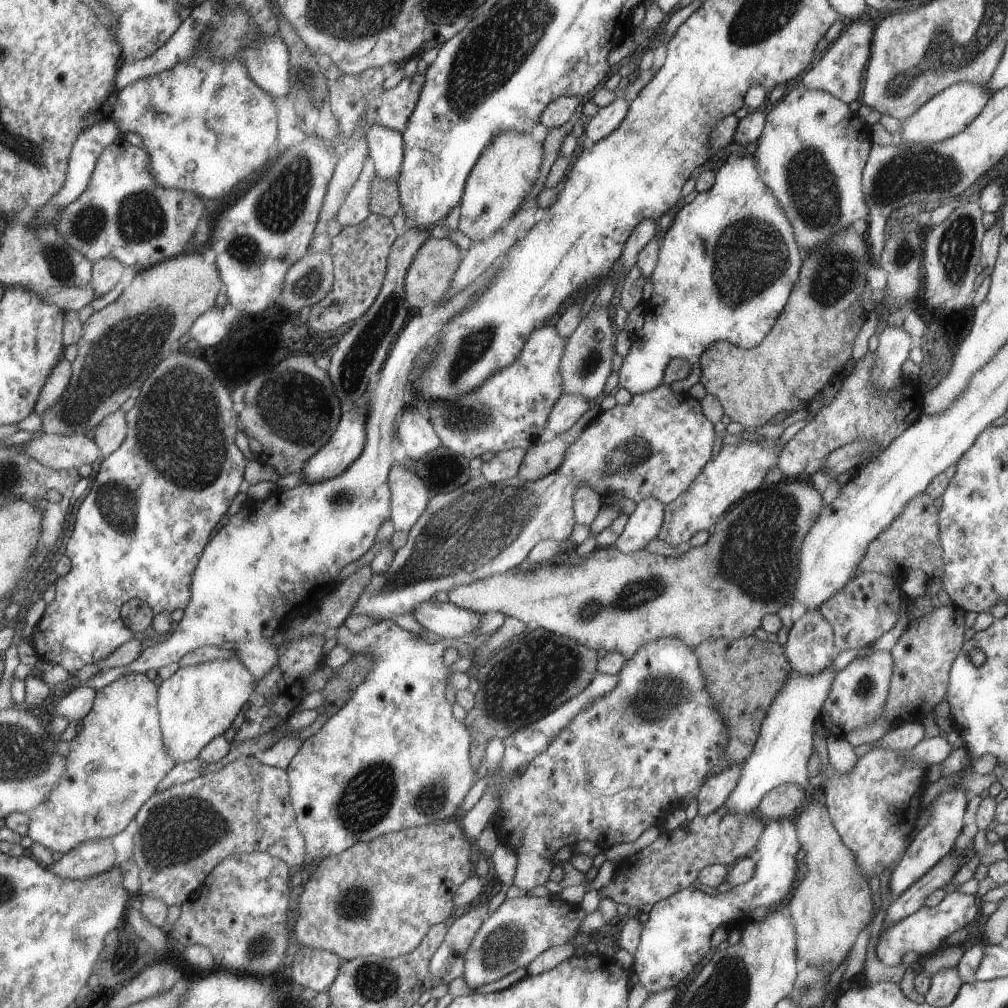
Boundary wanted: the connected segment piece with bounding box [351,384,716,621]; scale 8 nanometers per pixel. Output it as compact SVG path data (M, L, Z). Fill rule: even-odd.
M660 384L658 388L652 390L652 392L647 392L644 394L633 395L631 401L627 405L616 404L612 409L603 411L600 410L596 413L595 419L582 430L574 442L574 446L568 448L568 452L562 460L562 464L558 466L556 470L552 470L550 474L542 476L542 478L534 481L522 481L520 478L508 479L499 484L492 484L487 477L474 476L463 484L458 486L456 490L450 490L450 492L440 492L428 501L428 506L424 509L424 512L420 515L418 522L409 530L409 535L406 544L402 548L395 552L395 560L388 568L388 572L381 575L374 575L374 578L370 580L370 584L364 588L364 592L358 596L356 604L354 605L354 610L352 614L368 614L372 618L378 618L378 620L392 619L394 620L397 616L404 616L404 614L412 614L415 612L416 608L420 606L423 602L428 602L435 598L438 592L449 592L452 588L458 588L459 586L468 586L468 584L474 584L479 580L486 580L490 576L499 575L500 573L510 571L515 567L525 565L527 561L528 552L531 548L536 546L538 542L548 539L556 540L566 540L571 538L572 531L576 520L574 520L574 492L578 488L578 484L588 484L596 494L600 494L600 497L606 496L612 492L622 492L623 498L629 498L634 502L642 502L646 499L658 500L662 504L667 505L673 500L679 498L684 492L692 486L695 479L698 478L700 472L703 468L707 466L708 460L712 458L712 452L714 452L714 424L712 424L711 419L703 412L703 408L700 408L700 402L694 400L694 398L688 398L686 394L678 394L670 386L662 386Z

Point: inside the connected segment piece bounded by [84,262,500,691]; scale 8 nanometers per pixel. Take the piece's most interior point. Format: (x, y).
(274, 561)

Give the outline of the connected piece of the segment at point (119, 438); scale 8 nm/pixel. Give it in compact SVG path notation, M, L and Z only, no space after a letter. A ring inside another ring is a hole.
M121 411L108 415L92 432L91 437L100 448L101 460L110 456L126 440L128 434L128 418Z

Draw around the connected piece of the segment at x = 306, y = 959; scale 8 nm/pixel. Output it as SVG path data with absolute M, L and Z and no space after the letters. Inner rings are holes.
M300 947L292 963L292 980L304 988L327 992L340 970L341 958L322 949Z

